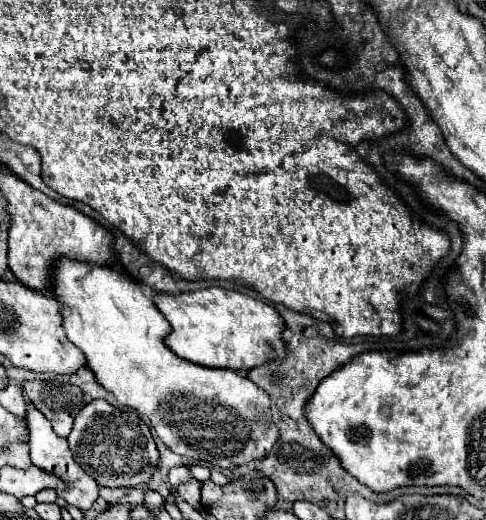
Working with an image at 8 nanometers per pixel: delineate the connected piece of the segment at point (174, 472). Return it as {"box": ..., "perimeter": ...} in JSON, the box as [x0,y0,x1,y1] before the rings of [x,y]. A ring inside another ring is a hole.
{"box":[168,466,192,488],"perimeter":[[[174,466],[172,470],[170,470],[170,474],[168,474],[168,482],[176,488],[176,486],[180,486],[180,484],[186,484],[186,482],[190,482],[192,480],[192,474],[190,474],[190,470],[186,468],[186,466]]]}

